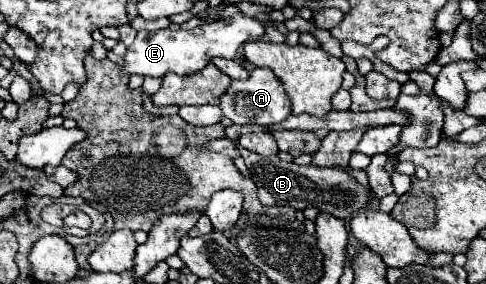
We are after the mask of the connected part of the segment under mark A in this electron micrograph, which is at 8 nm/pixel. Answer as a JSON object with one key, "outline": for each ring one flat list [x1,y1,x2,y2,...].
{"outline":[[253,69,247,81,233,81,227,93,221,97,223,115,237,125,271,125,287,119,291,115,291,101,283,91,283,83,275,79,273,71]]}

